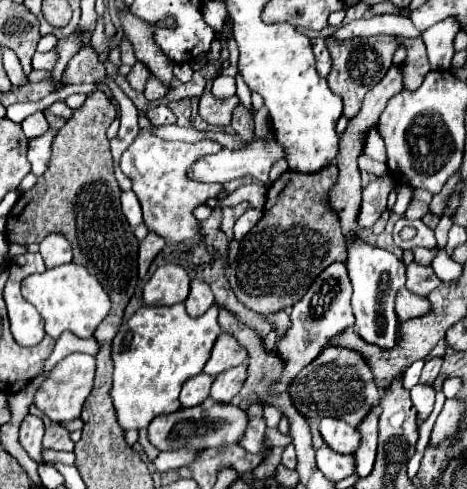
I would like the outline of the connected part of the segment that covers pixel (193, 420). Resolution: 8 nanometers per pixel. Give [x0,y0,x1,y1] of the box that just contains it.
[149,398,247,450]

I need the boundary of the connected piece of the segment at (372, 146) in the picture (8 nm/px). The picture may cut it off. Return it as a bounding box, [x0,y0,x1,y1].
[363,128,387,162]

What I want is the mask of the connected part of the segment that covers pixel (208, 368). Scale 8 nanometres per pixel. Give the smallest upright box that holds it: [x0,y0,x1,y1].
[205,332,247,376]

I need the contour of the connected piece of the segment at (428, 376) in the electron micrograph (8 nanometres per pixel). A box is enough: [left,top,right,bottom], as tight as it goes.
[421,356,443,382]

